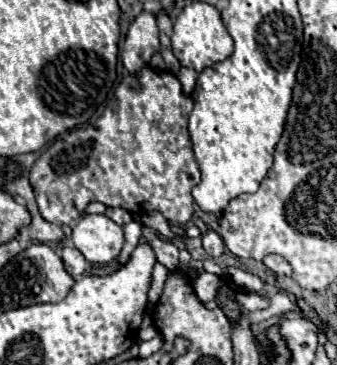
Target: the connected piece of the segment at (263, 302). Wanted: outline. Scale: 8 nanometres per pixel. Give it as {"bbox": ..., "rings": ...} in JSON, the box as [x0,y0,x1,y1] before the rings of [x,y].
{"bbox":[237,292,271,310],"rings":[[[237,292],[237,302],[245,310],[259,310],[259,308],[269,308],[271,300],[261,296],[261,294],[247,294],[247,292]]]}

